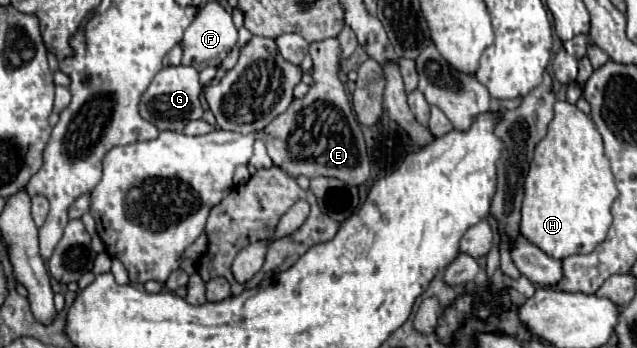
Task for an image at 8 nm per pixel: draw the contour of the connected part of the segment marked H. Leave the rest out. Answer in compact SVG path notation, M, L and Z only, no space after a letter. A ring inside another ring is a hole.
M556 102L548 134L536 146L534 166L524 184L522 236L552 258L590 254L612 224L610 208L618 198L610 162L594 122L568 102Z

